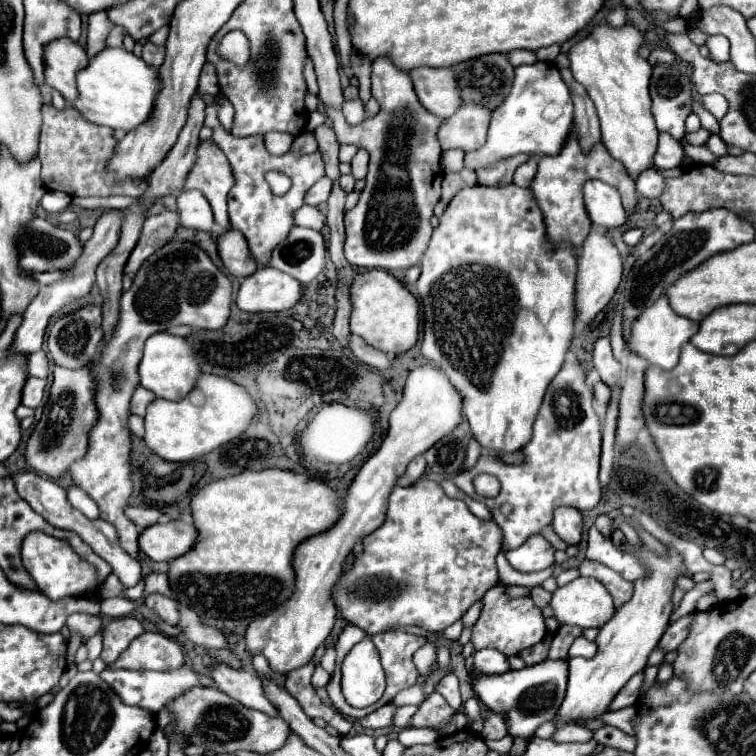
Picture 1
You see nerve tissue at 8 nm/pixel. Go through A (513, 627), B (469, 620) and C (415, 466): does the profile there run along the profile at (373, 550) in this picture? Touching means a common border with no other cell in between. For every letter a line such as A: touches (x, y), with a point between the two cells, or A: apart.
A: touches (488, 589)
B: touches (469, 607)
C: touches (407, 484)

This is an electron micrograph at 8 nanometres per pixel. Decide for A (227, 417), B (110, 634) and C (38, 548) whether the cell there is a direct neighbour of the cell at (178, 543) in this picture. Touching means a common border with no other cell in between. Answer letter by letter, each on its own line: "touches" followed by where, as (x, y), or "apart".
A: apart
B: apart
C: apart

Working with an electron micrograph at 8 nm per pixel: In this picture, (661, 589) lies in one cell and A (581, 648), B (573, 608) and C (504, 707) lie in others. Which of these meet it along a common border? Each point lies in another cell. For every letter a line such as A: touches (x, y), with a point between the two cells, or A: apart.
A: touches (584, 657)
B: touches (609, 620)
C: touches (565, 690)

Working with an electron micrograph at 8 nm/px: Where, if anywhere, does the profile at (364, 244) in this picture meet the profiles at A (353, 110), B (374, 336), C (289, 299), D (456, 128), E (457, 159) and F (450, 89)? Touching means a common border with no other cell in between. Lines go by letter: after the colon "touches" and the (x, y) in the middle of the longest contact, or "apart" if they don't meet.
A: touches (347, 120)
B: touches (382, 269)
C: apart
D: touches (437, 138)
E: touches (440, 162)
F: touches (419, 100)

